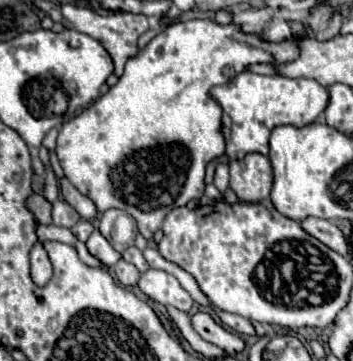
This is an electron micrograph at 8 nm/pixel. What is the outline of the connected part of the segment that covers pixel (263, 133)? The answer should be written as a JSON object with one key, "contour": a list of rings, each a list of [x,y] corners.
{"contour":[[[241,72],[231,82],[215,86],[211,96],[223,108],[223,134],[227,148],[235,150],[235,158],[241,158],[249,152],[269,154],[269,136],[277,126],[295,126],[303,128],[313,124],[327,108],[329,90],[317,80],[309,78],[285,78],[285,76],[259,76],[253,72]]]}

